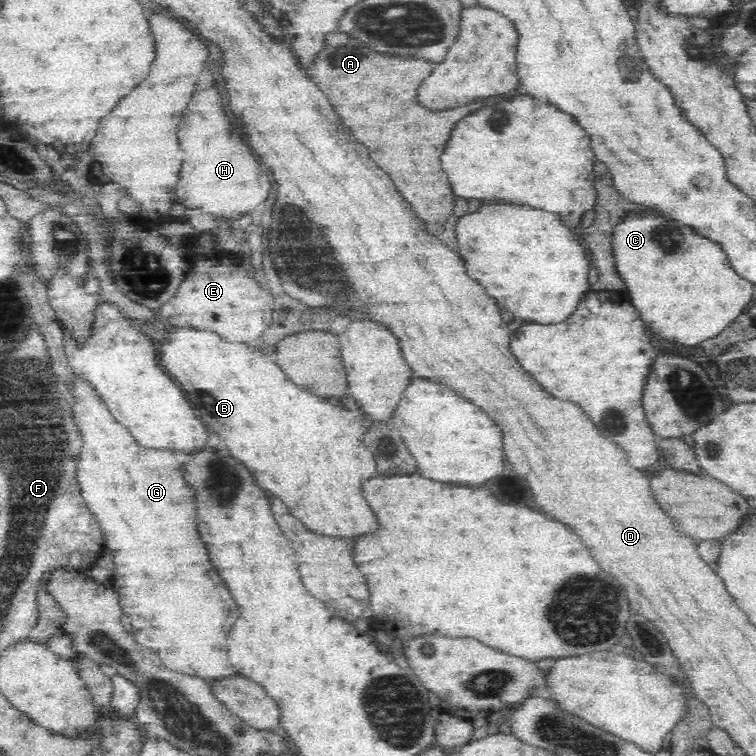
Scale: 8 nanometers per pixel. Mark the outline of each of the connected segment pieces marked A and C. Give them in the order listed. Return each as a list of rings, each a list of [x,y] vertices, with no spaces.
[[[340,32],[326,34],[323,46],[320,54],[305,68],[307,75],[326,92],[342,124],[350,128],[352,138],[370,150],[370,158],[376,166],[392,178],[404,200],[426,222],[426,230],[432,236],[442,234],[456,196],[438,158],[444,152],[456,122],[482,108],[482,104],[490,104],[490,100],[486,98],[464,108],[454,108],[452,118],[448,118],[448,114],[438,114],[432,118],[434,122],[430,122],[432,112],[416,104],[418,84],[432,72],[428,62],[378,54],[360,40],[348,38]]]
[[[646,212],[644,216],[626,216],[613,229],[611,252],[618,276],[626,282],[626,290],[632,306],[640,312],[640,318],[648,330],[666,336],[668,342],[694,346],[710,336],[720,334],[736,316],[740,316],[750,302],[752,282],[734,272],[728,254],[714,240],[708,240],[694,232],[688,224],[658,216],[658,212]]]

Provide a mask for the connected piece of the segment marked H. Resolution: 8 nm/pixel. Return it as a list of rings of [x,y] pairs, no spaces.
[[[216,88],[202,90],[194,94],[188,108],[182,114],[182,122],[178,128],[180,148],[186,150],[186,162],[182,164],[180,182],[178,182],[178,202],[187,209],[201,209],[217,221],[234,222],[244,214],[250,213],[256,205],[264,203],[270,192],[270,182],[264,170],[258,166],[256,158],[250,154],[248,146],[240,140],[240,132],[230,128],[226,112],[222,110],[222,96]]]

